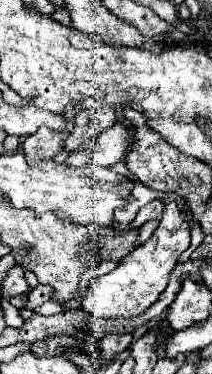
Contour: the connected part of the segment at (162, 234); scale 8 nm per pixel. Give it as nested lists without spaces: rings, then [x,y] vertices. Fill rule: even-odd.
[[[169,202],[165,206],[163,218],[151,238],[145,244],[141,244],[139,248],[135,248],[133,252],[129,252],[129,256],[125,256],[113,272],[91,280],[91,284],[89,284],[91,288],[81,302],[81,308],[91,318],[105,318],[105,320],[129,318],[129,316],[141,314],[167,288],[169,274],[175,268],[181,252],[185,252],[187,248],[189,248],[189,226],[183,222],[183,218],[177,210],[177,204]]]

